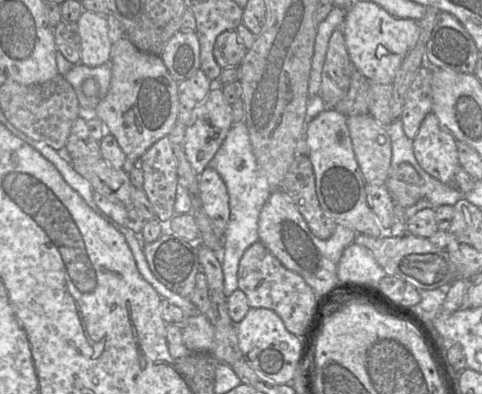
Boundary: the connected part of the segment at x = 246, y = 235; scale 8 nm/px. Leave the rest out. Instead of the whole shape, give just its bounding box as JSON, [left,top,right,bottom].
[208,122,273,297]

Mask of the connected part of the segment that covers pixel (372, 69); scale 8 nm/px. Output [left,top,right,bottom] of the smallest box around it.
[342,1,420,84]

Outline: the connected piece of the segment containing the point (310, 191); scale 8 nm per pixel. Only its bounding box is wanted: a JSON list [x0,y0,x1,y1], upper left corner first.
[279,157,337,237]

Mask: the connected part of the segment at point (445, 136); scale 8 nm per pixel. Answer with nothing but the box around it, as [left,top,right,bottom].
[413,112,458,184]

